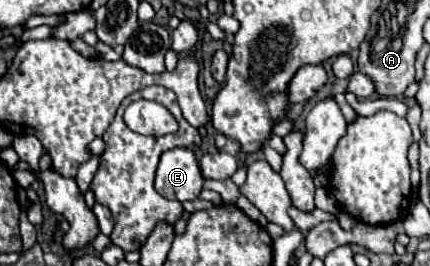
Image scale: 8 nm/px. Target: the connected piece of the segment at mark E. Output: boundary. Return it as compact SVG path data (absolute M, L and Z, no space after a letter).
M173 148L161 154L155 190L169 200L195 200L203 188L203 176L195 154L187 148Z

